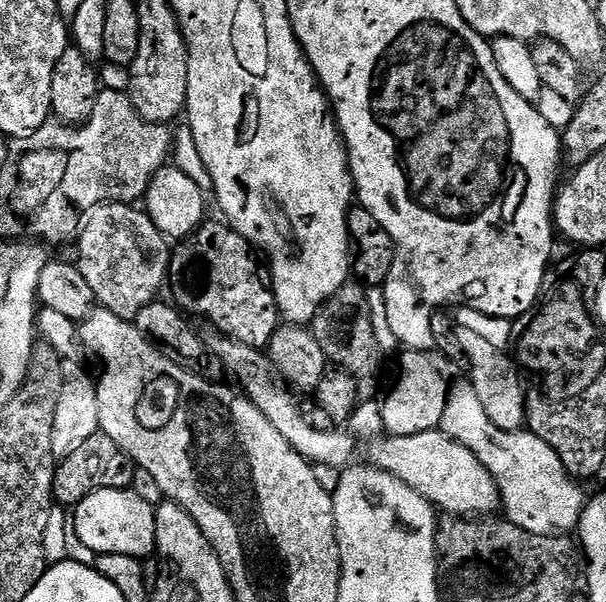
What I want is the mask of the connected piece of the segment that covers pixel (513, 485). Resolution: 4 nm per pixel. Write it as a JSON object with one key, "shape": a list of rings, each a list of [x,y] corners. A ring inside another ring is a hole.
{"shape":[[[486,412],[479,415],[447,415],[441,422],[441,429],[454,441],[469,447],[469,451],[481,459],[489,475],[493,475],[499,488],[502,512],[507,512],[504,513],[506,520],[533,535],[570,534],[578,526],[579,516],[583,513],[584,486],[567,472],[557,451],[553,451],[545,439],[530,431],[510,433],[497,428]]]}

